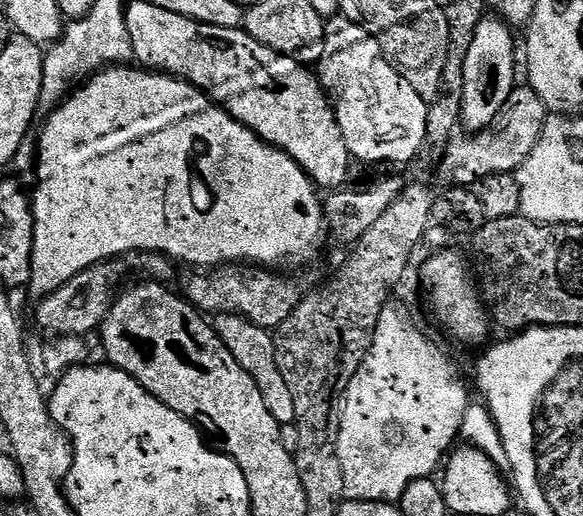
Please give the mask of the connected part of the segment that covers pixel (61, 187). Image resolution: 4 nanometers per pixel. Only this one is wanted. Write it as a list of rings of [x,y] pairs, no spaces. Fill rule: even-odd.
[[[116,65],[100,69],[50,110],[48,117],[51,118],[43,125],[43,134],[39,137],[39,166],[35,169],[35,177],[39,182],[35,185],[31,202],[35,234],[30,292],[35,292],[36,298],[45,298],[91,265],[98,265],[100,261],[123,259],[126,253],[164,253],[175,261],[199,265],[195,267],[203,271],[231,267],[236,263],[246,263],[251,267],[279,267],[275,265],[281,264],[283,260],[292,261],[295,265],[313,260],[323,241],[323,205],[315,194],[317,186],[306,171],[288,153],[282,153],[274,145],[261,140],[249,127],[234,121],[221,105],[216,105],[191,82],[142,67],[131,68]]]

